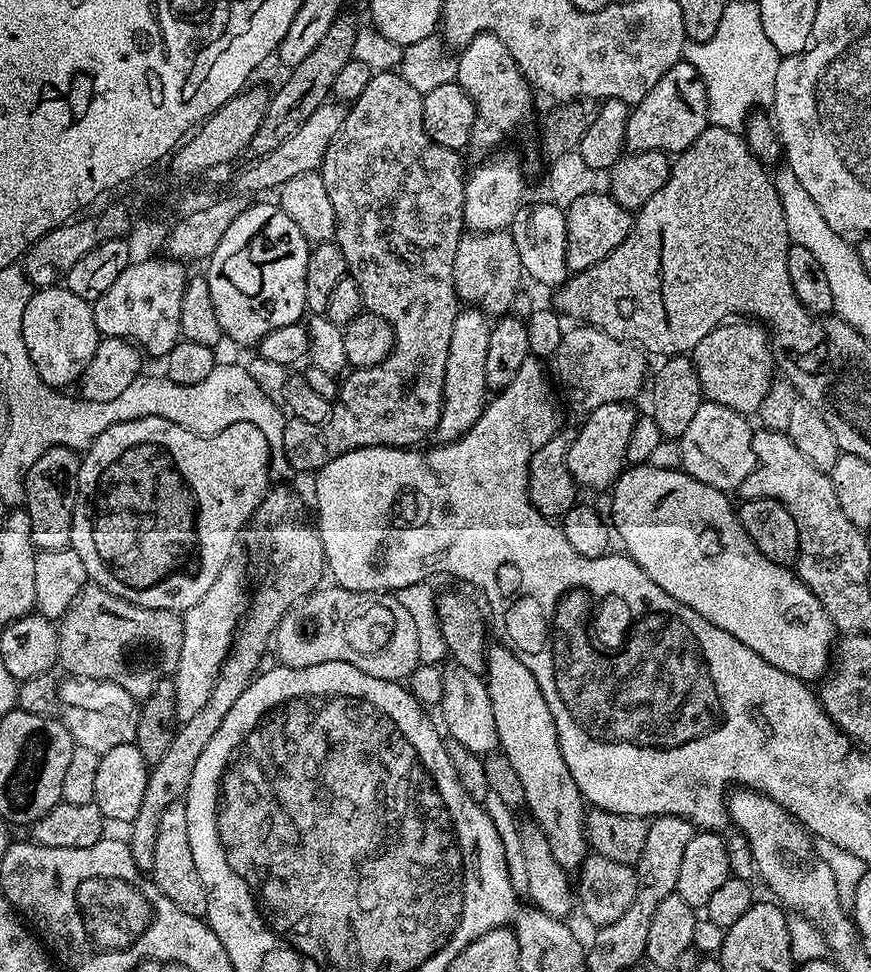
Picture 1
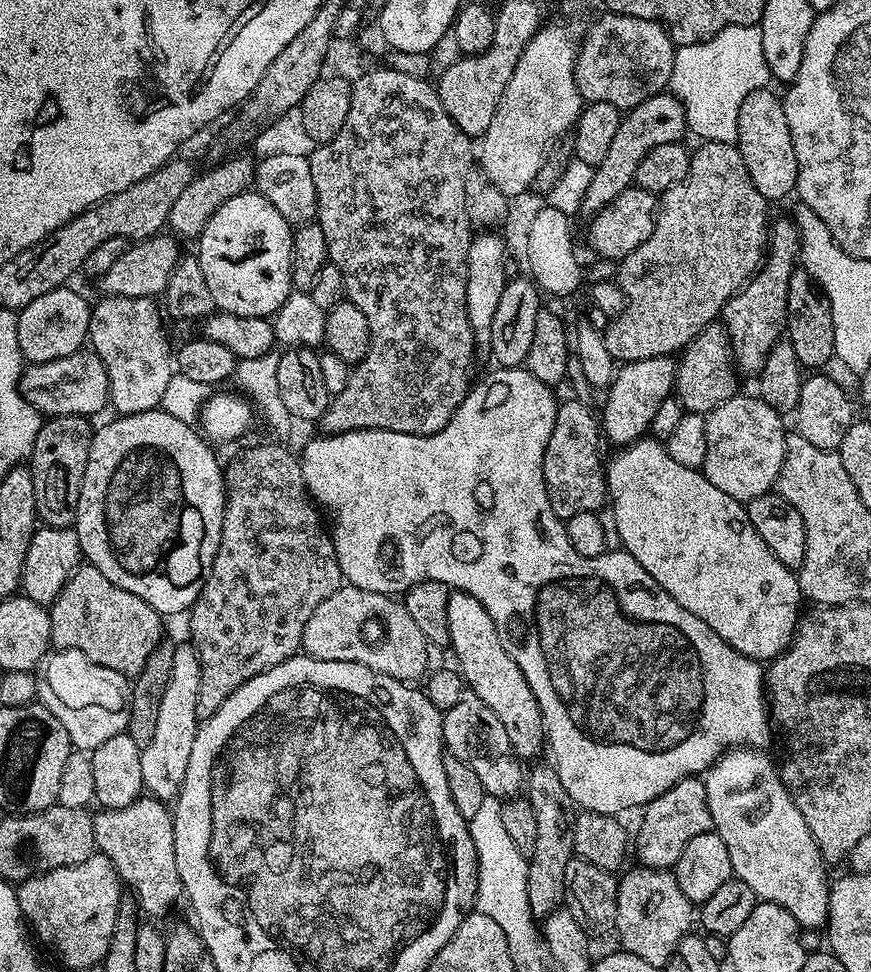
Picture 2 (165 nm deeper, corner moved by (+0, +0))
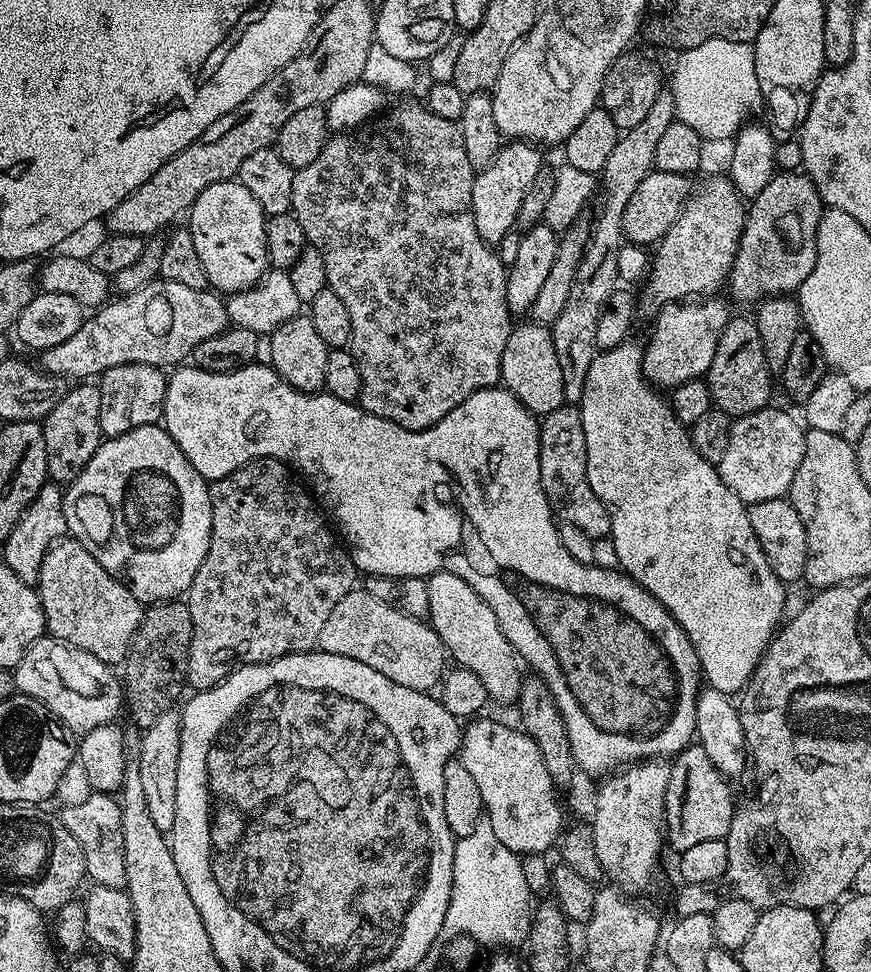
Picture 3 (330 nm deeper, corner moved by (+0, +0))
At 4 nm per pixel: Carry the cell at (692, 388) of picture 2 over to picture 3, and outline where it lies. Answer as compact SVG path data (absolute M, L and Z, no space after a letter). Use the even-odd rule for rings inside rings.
M733 315L720 332L718 350L714 350L714 362L707 377L713 405L730 418L745 416L769 407L774 373L768 369L766 354L762 350L762 338L758 338L755 319Z

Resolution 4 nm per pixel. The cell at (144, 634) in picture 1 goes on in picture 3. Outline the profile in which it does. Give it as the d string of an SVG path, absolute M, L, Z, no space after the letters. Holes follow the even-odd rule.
M65 538L50 546L46 558L42 558L38 591L47 635L86 650L109 666L123 665L128 659L128 647L142 622L145 605L115 580L82 542Z

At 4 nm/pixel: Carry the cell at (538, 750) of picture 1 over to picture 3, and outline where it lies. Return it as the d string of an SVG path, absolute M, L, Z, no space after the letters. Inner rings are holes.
M436 572L427 577L430 592L430 610L426 620L431 624L438 638L444 644L445 653L452 656L457 665L466 670L474 670L486 686L489 701L515 705L520 699L522 679L521 661L516 651L506 642L506 634L498 626L498 618L490 606L458 574Z

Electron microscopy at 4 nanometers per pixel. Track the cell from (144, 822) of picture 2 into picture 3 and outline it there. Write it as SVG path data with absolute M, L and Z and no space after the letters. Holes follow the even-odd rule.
M93 792L86 802L79 806L60 808L58 812L61 822L78 838L78 846L82 846L84 855L84 871L93 885L101 884L107 888L124 888L126 878L126 862L124 861L124 845L120 842L122 830L122 814L117 797L103 792Z

